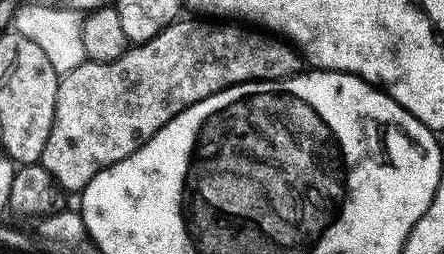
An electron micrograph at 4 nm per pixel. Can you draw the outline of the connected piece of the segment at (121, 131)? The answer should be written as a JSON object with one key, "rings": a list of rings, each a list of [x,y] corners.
{"rings":[[[212,19],[184,20],[173,21],[161,33],[154,35],[154,39],[133,44],[118,59],[85,60],[74,71],[60,77],[54,123],[50,127],[50,139],[46,139],[39,164],[50,171],[61,190],[82,191],[90,179],[94,179],[94,175],[126,159],[133,151],[143,147],[158,130],[166,127],[170,119],[194,103],[206,99],[211,93],[247,81],[281,81],[283,77],[293,76],[301,68],[302,61],[297,50],[279,36],[265,35],[240,23],[217,23]]]}

